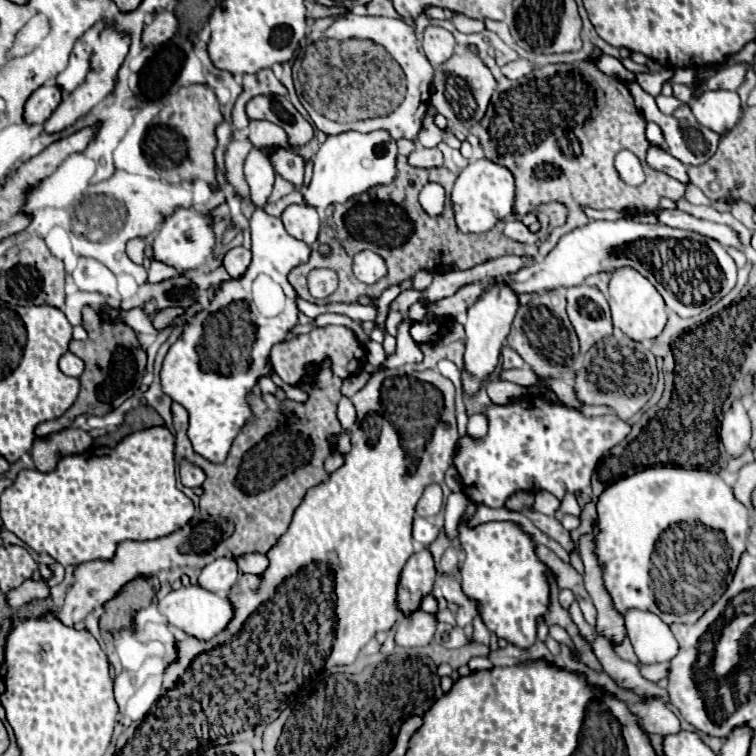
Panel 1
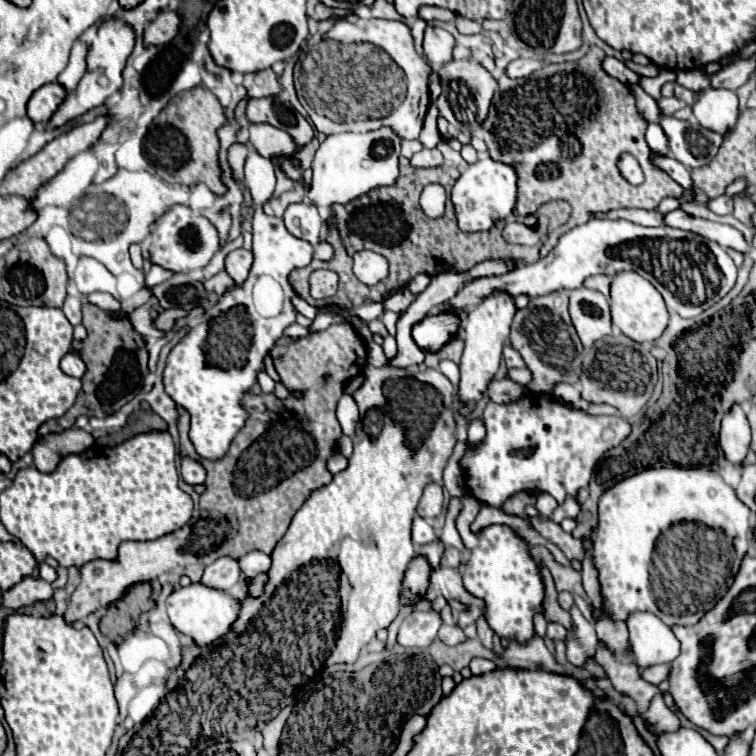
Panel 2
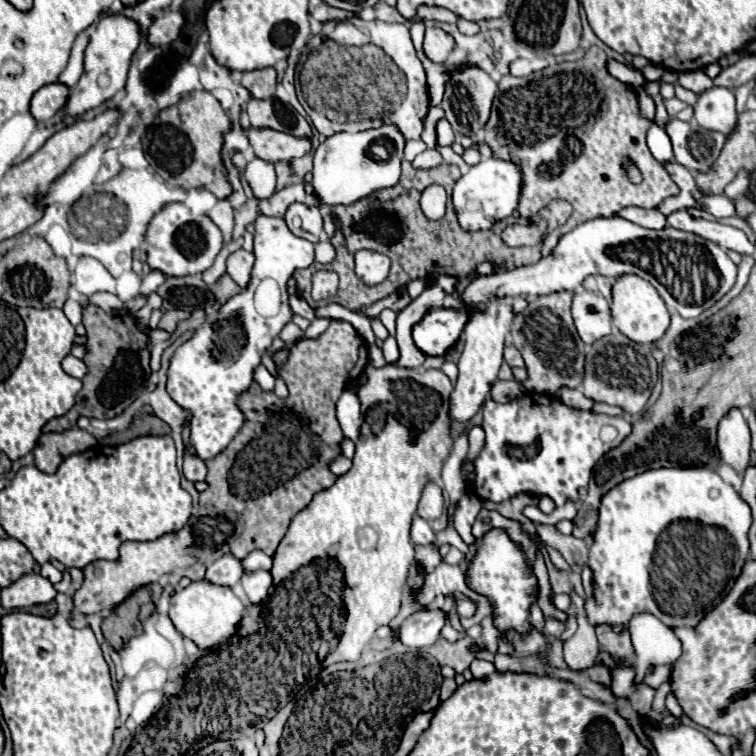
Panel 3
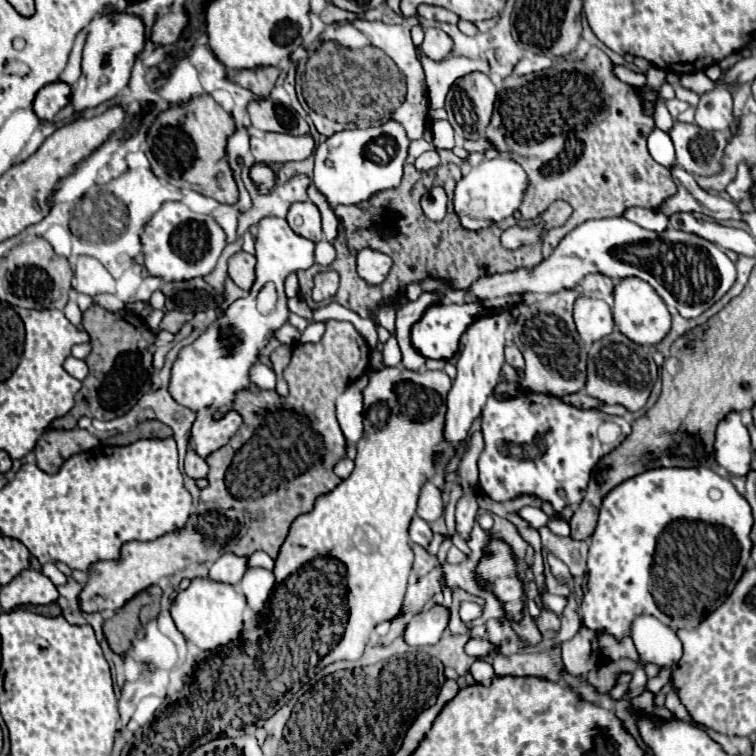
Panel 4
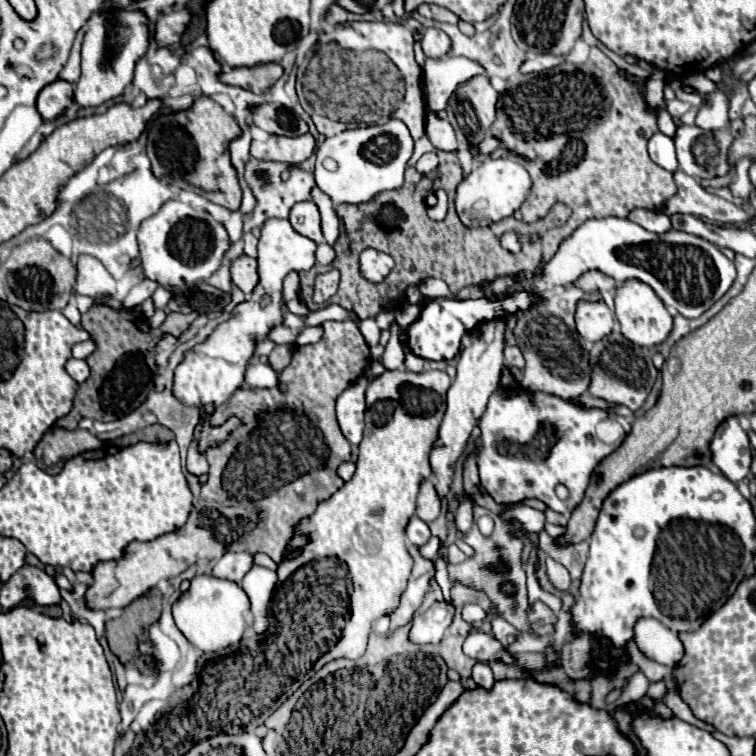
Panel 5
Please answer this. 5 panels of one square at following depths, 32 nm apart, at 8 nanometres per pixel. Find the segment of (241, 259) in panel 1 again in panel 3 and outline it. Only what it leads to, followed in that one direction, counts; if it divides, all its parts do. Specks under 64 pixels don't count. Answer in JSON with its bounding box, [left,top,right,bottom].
[226,250,254,288]

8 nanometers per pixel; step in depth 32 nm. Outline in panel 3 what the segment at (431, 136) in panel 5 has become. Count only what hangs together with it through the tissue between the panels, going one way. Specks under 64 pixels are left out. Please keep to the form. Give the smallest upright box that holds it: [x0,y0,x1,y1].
[436,118,454,146]

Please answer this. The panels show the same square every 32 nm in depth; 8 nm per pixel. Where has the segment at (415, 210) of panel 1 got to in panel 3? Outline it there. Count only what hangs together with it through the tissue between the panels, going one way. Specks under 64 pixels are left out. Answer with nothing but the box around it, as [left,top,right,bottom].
[294,160,542,312]

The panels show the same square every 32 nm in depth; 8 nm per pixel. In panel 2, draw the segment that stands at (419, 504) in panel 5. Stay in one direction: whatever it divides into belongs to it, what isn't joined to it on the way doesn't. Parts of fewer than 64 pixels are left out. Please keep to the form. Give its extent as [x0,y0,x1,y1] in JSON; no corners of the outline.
[418,484,444,518]

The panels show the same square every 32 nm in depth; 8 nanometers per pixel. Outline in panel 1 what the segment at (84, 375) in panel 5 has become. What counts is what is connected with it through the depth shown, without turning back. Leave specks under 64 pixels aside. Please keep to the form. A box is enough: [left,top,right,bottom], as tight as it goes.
[60,352,84,378]

